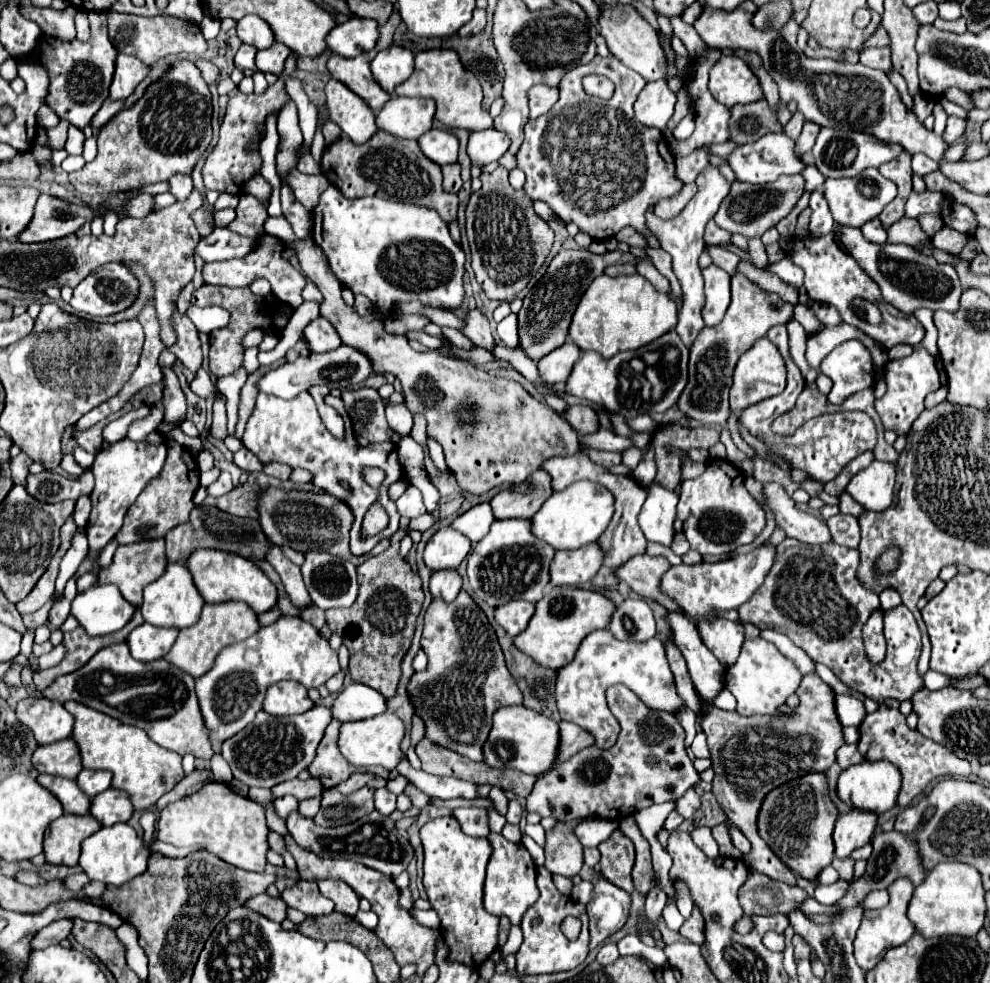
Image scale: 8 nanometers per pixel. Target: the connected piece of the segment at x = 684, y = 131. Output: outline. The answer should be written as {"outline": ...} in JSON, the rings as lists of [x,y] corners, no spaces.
{"outline":[[[688,114],[677,127],[673,130],[673,136],[676,139],[686,139],[690,137],[695,129],[695,117],[691,114]]]}

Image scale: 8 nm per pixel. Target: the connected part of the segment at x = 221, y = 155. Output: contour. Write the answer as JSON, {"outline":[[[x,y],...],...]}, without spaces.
{"outline":[[[278,79],[274,85],[270,85],[262,95],[250,93],[236,93],[230,97],[224,121],[220,125],[220,139],[214,147],[214,151],[208,155],[204,167],[202,167],[202,177],[204,185],[210,191],[218,193],[230,193],[230,195],[254,195],[264,207],[268,207],[270,195],[272,195],[272,185],[262,177],[260,167],[262,167],[262,157],[258,151],[260,143],[260,133],[266,127],[266,119],[270,113],[280,113],[284,103],[288,101],[288,93],[284,89],[282,79]]]}

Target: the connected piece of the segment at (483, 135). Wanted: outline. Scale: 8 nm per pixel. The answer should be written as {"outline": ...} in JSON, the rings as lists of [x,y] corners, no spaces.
{"outline":[[[498,129],[474,131],[468,141],[468,155],[474,165],[486,165],[498,161],[510,147],[510,139],[506,133]]]}

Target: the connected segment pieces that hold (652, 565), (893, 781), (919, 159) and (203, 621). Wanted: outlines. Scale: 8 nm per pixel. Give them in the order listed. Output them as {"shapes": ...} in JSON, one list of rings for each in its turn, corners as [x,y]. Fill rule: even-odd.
{"shapes":[[[[640,555],[632,557],[624,569],[616,569],[616,575],[620,581],[626,581],[634,593],[638,593],[644,599],[652,599],[660,603],[668,613],[682,611],[674,599],[670,599],[662,589],[660,589],[660,579],[662,575],[670,569],[670,563],[666,557],[652,557],[652,555]]],[[[862,761],[858,765],[848,767],[842,771],[838,779],[838,797],[854,809],[864,809],[872,813],[884,813],[890,811],[896,805],[898,791],[902,785],[900,769],[890,761]]],[[[912,155],[911,168],[912,173],[920,175],[920,177],[924,177],[932,171],[938,171],[938,165],[930,157],[924,157],[924,155]]],[[[228,601],[228,603],[216,603],[216,605],[206,603],[198,623],[180,631],[176,643],[172,645],[170,653],[166,655],[166,661],[178,665],[192,677],[202,677],[214,665],[216,653],[220,653],[220,649],[224,649],[230,643],[248,639],[258,629],[260,629],[258,615],[244,601]]]]}

